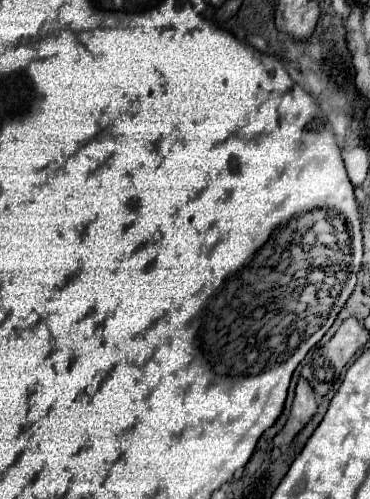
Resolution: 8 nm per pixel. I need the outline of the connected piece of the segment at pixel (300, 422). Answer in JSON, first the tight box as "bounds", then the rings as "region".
{"bounds":[274,378,318,446],"region":[[[300,378],[298,386],[296,386],[296,398],[292,404],[290,418],[288,418],[284,430],[274,438],[274,444],[276,446],[290,444],[294,440],[294,436],[310,422],[310,418],[316,414],[316,410],[318,410],[316,394],[314,394],[312,386],[304,378]]]}

